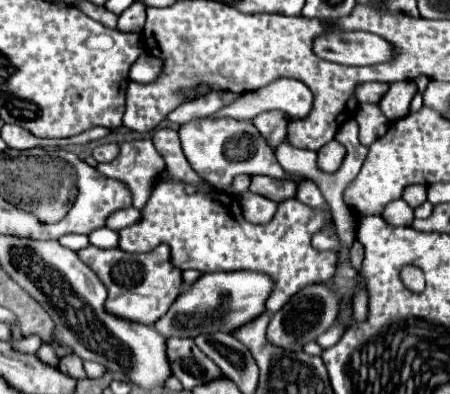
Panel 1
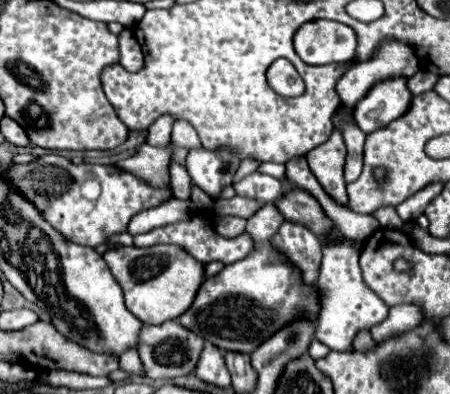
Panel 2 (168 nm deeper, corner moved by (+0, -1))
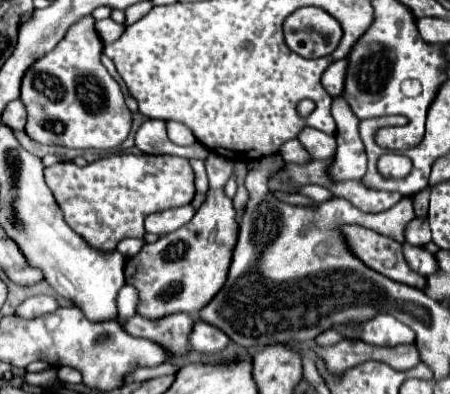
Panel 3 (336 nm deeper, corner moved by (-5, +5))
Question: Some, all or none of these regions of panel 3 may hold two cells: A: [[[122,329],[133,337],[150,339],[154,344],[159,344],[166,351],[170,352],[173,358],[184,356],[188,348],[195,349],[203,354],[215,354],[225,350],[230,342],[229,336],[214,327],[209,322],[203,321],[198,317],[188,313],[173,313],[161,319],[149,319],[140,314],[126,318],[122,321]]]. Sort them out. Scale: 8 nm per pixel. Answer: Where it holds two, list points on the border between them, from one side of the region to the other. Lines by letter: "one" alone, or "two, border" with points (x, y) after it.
A: two, border (195, 317), (192, 329), (188, 334), (190, 347)

